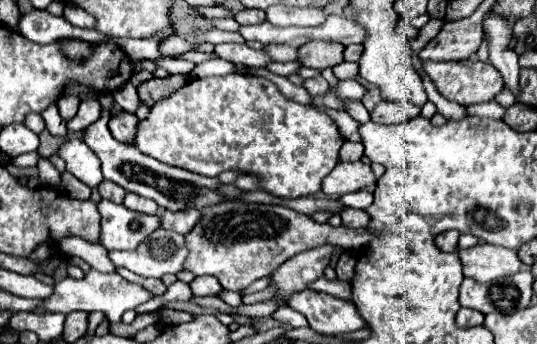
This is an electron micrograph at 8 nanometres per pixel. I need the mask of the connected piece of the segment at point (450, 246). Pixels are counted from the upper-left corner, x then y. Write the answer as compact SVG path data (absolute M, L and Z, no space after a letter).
M448 230L448 232L442 232L436 236L436 246L442 250L442 252L454 252L456 250L456 244L458 244L458 232L456 230Z

